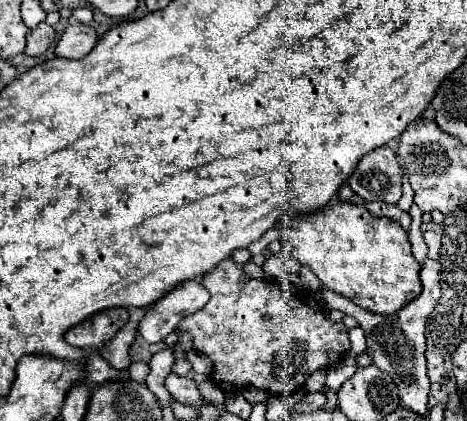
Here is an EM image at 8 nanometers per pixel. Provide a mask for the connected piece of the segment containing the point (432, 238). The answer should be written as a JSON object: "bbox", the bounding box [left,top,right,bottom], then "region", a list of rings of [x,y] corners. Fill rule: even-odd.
{"bbox":[425,231,441,259],"region":[[[425,231],[425,243],[429,247],[429,257],[435,259],[435,253],[439,253],[439,247],[441,247],[441,233]]]}

